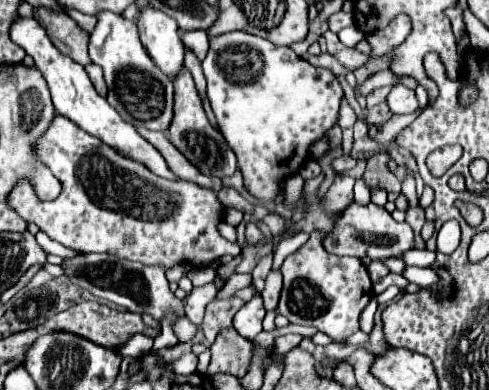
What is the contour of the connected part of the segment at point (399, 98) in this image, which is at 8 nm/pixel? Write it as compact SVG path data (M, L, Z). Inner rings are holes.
M398 84L388 94L388 104L394 114L412 114L418 108L418 98L412 88Z

